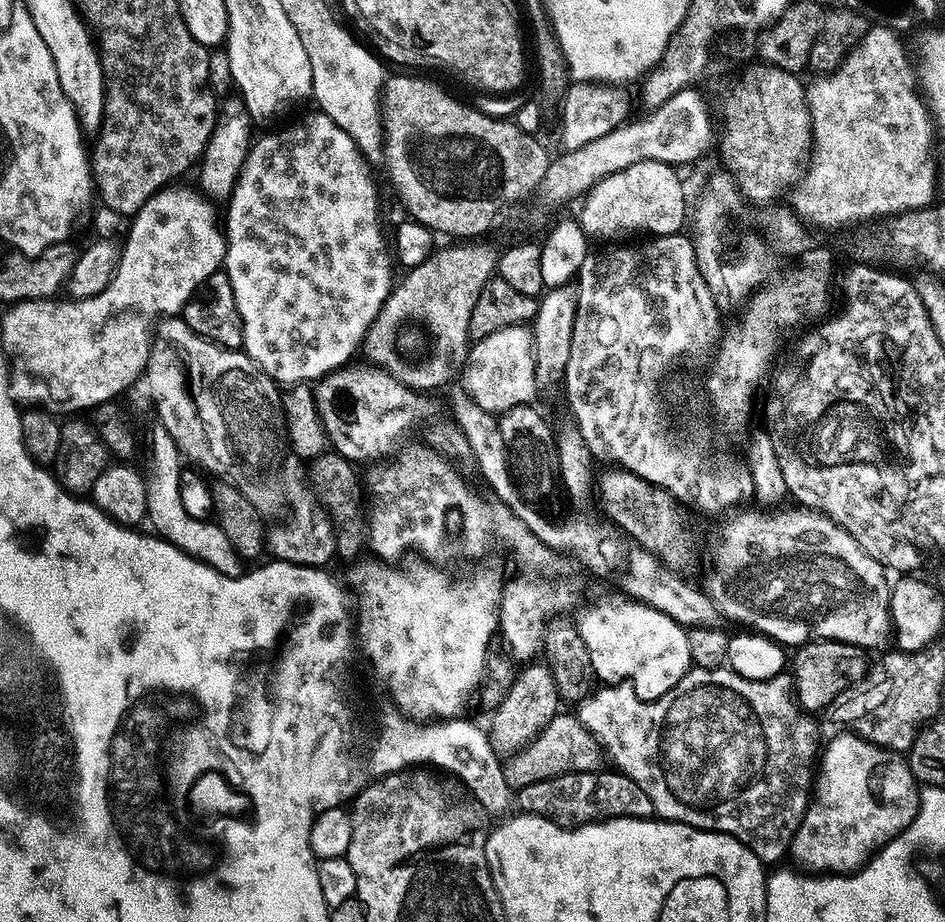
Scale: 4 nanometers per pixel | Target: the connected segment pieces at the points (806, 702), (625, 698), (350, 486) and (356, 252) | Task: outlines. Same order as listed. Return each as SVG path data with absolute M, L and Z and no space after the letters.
M815 638L801 643L796 652L796 657L791 657L790 672L794 677L794 696L799 707L809 714L823 713L829 704L833 704L845 692L856 687L868 675L870 660L867 660L865 649L856 648L841 640L817 640Z
M628 681L600 688L579 703L576 714L599 740L611 763L613 760L613 765L624 774L628 768L632 768L632 760L644 760L644 752L648 752L648 756L657 752L652 760L656 760L656 768L660 768L660 752L666 751L660 747L660 741L663 735L662 722L666 718L667 699L660 697L654 701L640 700Z
M326 450L307 465L308 480L312 483L311 495L315 496L320 507L328 514L332 521L336 537L336 556L344 562L352 562L361 555L366 548L366 512L360 509L361 477L356 477L353 461L340 455L335 450Z
M312 110L309 116L301 118L297 124L288 124L285 128L280 128L277 132L268 132L264 137L257 139L255 143L248 149L248 157L244 159L244 165L240 171L240 175L236 178L236 185L232 191L231 196L226 201L226 207L228 207L228 224L226 220L226 239L228 241L228 249L224 255L224 262L222 265L223 271L227 272L230 278L230 286L234 290L234 302L238 306L238 314L242 318L242 330L244 331L244 347L242 351L253 360L257 366L261 368L270 379L276 381L280 386L291 386L293 384L308 384L309 382L315 382L321 380L323 376L327 376L329 372L335 370L335 368L343 368L345 364L349 363L353 359L352 356L358 349L365 343L365 336L368 333L368 329L372 323L375 322L376 316L382 310L384 304L387 302L389 293L394 287L394 279L392 280L392 264L394 268L394 256L390 251L390 244L384 241L384 232L380 229L380 204L376 201L376 184L372 181L371 176L368 174L369 165L365 162L364 157L360 153L360 149L356 147L356 143L350 138L350 134L346 134L346 130L342 130L342 126L338 126L335 122L329 118L325 112L319 110Z

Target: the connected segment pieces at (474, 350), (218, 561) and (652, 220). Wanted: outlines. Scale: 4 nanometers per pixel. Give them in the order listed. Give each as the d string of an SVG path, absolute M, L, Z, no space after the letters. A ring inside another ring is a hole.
M514 324L475 341L469 347L462 369L463 389L482 406L482 410L493 414L503 414L520 404L531 405L538 388L532 350L533 333L522 324Z
M159 423L152 430L152 474L147 477L147 521L161 539L168 540L176 548L190 554L196 560L211 566L226 577L243 575L244 562L230 543L226 532L214 520L194 519L186 513L181 504L180 476L184 466L180 448L170 436L170 432Z
M647 160L602 178L582 197L578 213L582 230L593 241L608 240L604 242L623 241L631 232L648 232L644 234L649 237L677 235L684 224L684 184L676 172L673 165Z

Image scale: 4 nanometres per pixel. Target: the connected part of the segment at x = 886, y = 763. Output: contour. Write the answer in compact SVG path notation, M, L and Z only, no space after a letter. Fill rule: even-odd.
M851 731L841 733L825 748L823 745L808 809L804 811L798 830L792 835L790 860L797 864L793 864L797 869L808 874L851 874L860 871L899 832L906 831L912 825L912 819L920 809L921 789L903 755L880 748Z

